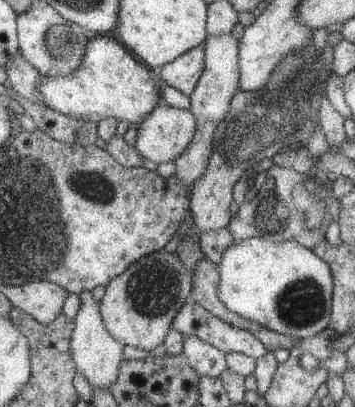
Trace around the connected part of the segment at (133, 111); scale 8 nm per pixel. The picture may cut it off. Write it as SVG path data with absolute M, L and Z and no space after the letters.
M91 35L86 41L81 61L70 74L40 75L35 84L37 96L43 104L57 113L81 120L97 123L99 120L112 117L118 121L136 125L157 105L159 100L159 85L150 79L149 68L126 50L113 35Z

